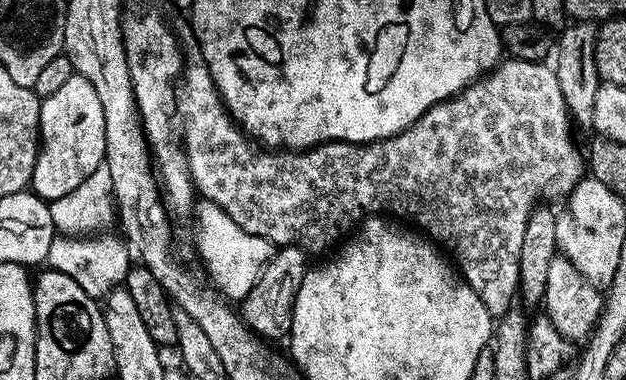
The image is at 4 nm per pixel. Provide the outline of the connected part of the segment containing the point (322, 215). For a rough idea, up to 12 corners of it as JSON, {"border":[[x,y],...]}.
{"border":[[546,61],[405,132],[255,147],[207,64],[181,141],[272,247],[412,218],[492,316],[530,214],[585,177]]}

